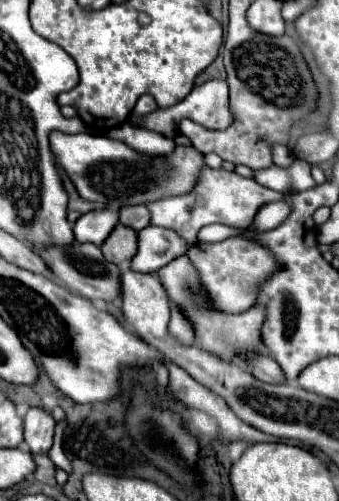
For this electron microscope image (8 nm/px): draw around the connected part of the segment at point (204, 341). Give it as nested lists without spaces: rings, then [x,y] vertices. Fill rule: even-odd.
[[[187,255],[173,259],[169,265],[159,269],[157,275],[159,275],[159,279],[161,279],[161,283],[167,291],[169,303],[173,307],[177,307],[187,317],[187,321],[191,323],[199,349],[203,349],[211,355],[217,355],[223,361],[237,363],[243,369],[245,369],[243,361],[249,355],[271,355],[269,349],[261,343],[261,327],[267,319],[265,307],[255,305],[255,307],[251,307],[251,309],[247,309],[245,313],[239,313],[239,315],[229,315],[229,313],[223,313],[223,311],[215,309],[209,303],[209,297],[205,295],[205,289],[201,287],[199,271],[193,267],[193,263],[189,261]]]

